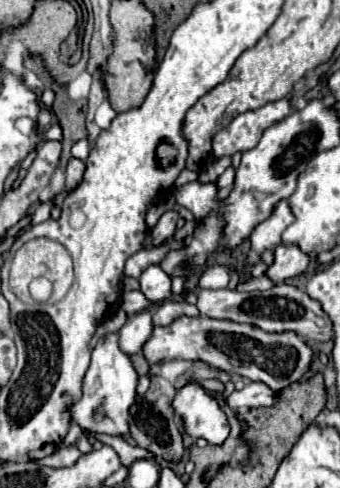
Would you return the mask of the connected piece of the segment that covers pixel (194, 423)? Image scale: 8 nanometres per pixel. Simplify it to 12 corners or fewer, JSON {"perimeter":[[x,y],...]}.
{"perimeter":[[199,383],[177,391],[175,415],[191,437],[219,445],[223,409]]}

